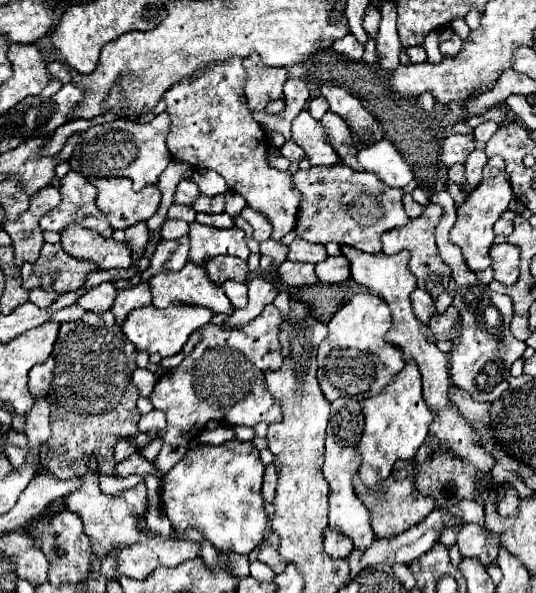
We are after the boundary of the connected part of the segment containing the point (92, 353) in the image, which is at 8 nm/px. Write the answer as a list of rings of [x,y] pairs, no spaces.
[[[111,311],[103,315],[85,313],[79,323],[61,323],[49,359],[43,365],[37,365],[29,371],[29,393],[35,399],[47,399],[47,403],[51,405],[51,437],[45,443],[41,443],[39,451],[41,465],[47,473],[55,475],[61,481],[67,481],[71,477],[81,477],[85,471],[89,471],[89,461],[95,459],[101,473],[115,475],[117,441],[127,435],[139,433],[137,421],[141,415],[135,407],[139,391],[131,379],[135,371],[135,359],[137,359],[137,349],[133,347],[133,343],[129,343],[129,339],[125,339],[125,333],[117,325]]]

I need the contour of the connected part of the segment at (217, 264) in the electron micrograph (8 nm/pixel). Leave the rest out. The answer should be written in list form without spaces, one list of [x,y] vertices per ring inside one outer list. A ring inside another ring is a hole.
[[[217,257],[211,259],[209,263],[205,263],[207,275],[215,285],[221,285],[225,281],[239,281],[245,283],[247,281],[247,263],[243,259],[237,257]]]

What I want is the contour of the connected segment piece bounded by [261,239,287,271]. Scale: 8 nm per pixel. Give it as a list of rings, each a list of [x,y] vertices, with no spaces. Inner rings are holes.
[[[267,239],[261,243],[261,255],[271,255],[273,257],[273,271],[277,269],[279,263],[285,261],[285,251],[287,251],[287,245],[279,243],[279,241],[273,241],[273,239]]]

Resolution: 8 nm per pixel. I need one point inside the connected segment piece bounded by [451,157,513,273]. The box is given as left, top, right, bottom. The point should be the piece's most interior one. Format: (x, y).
(473, 231)

